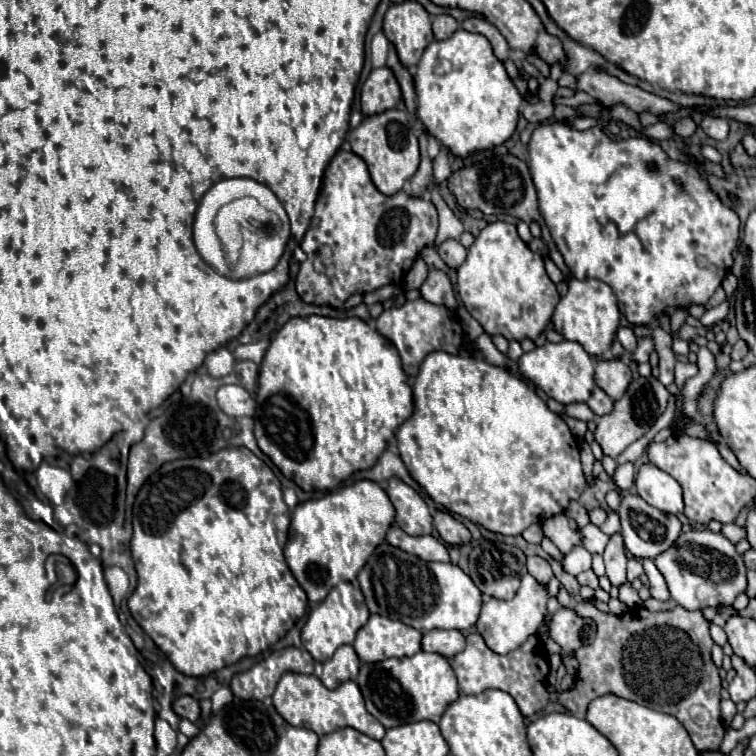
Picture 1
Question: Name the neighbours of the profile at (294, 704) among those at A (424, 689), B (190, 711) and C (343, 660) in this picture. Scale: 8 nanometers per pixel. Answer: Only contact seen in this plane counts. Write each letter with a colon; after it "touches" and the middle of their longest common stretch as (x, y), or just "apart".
A: touches (366, 708)
B: apart
C: touches (335, 687)

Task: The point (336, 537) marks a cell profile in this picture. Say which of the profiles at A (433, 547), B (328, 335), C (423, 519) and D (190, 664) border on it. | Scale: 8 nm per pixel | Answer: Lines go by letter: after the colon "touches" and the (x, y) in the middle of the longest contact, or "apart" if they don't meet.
A: touches (386, 531)
B: touches (334, 488)
C: touches (392, 505)
D: touches (288, 565)

